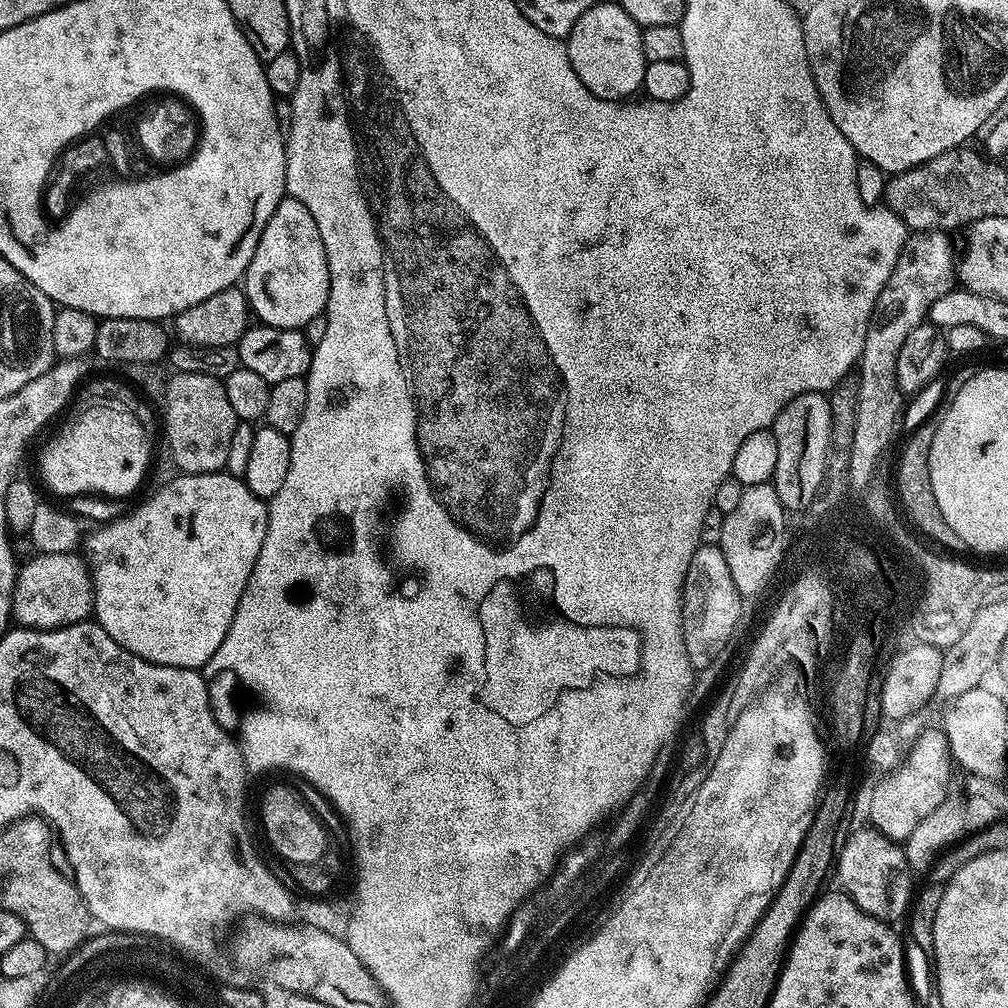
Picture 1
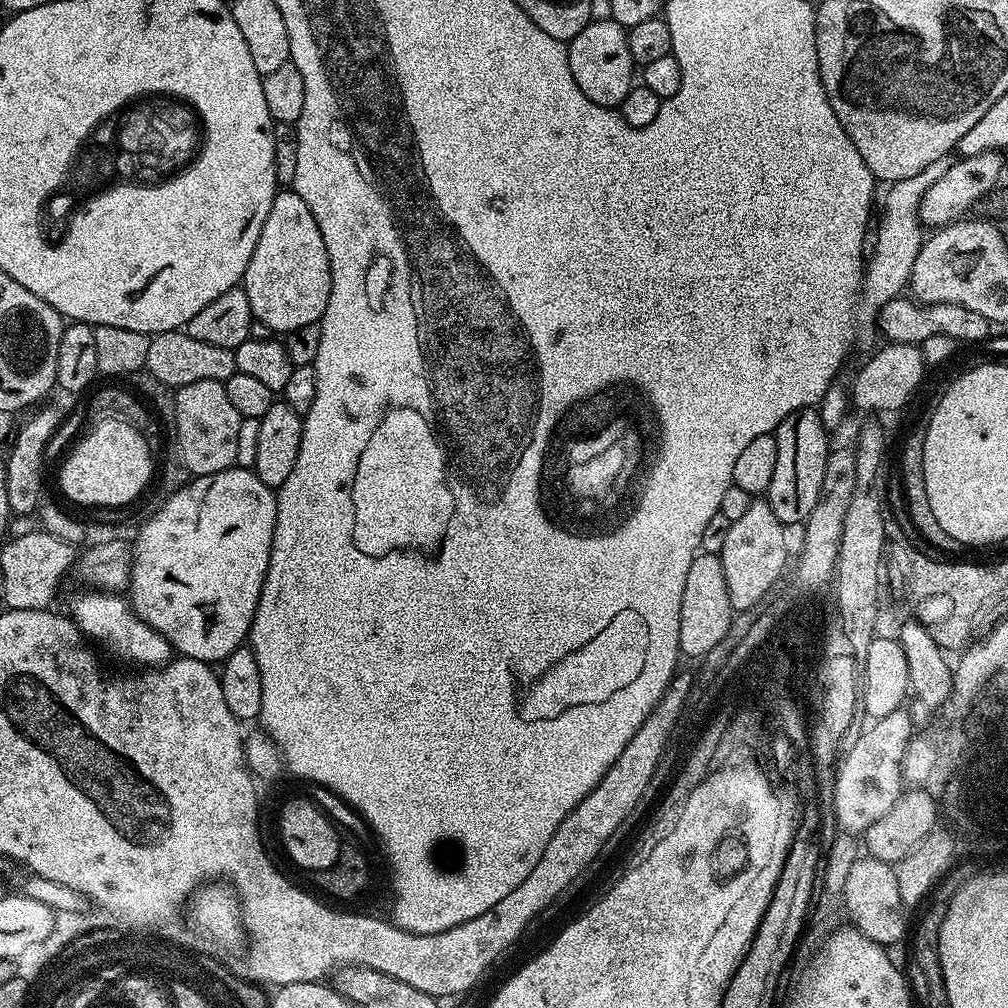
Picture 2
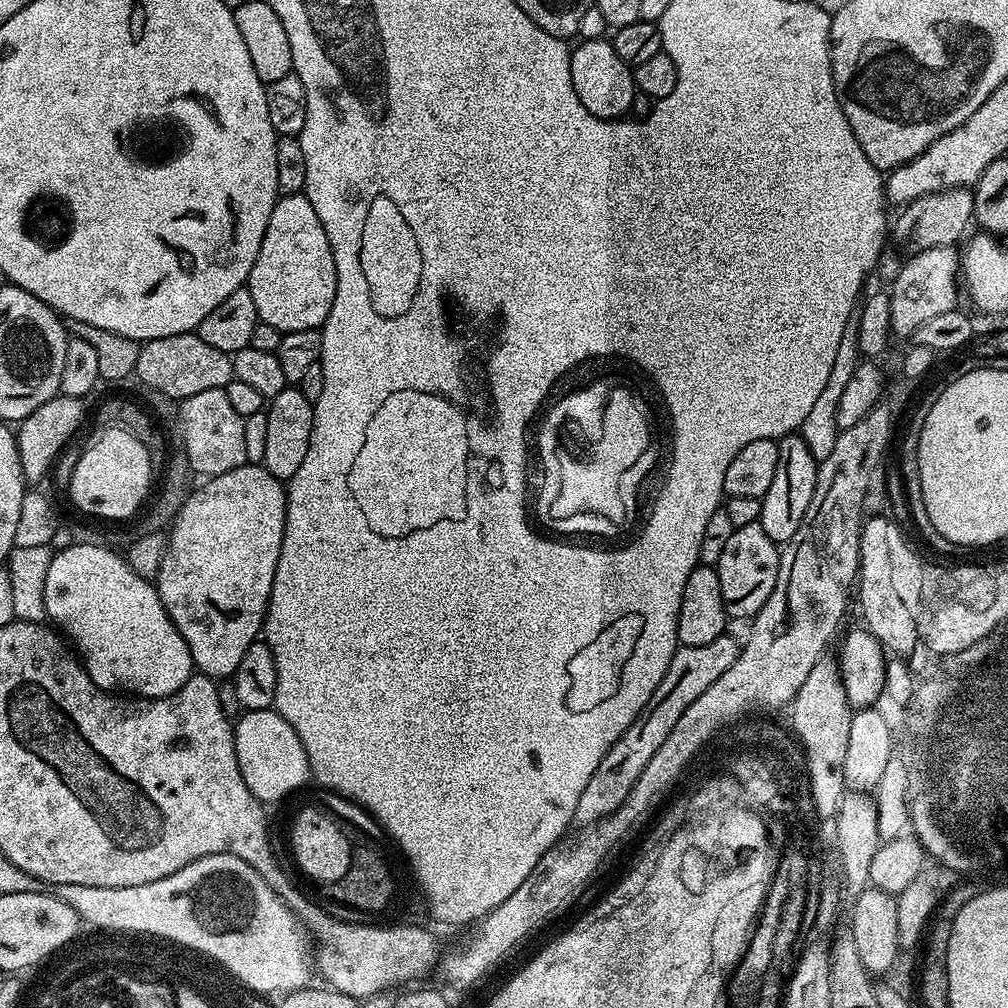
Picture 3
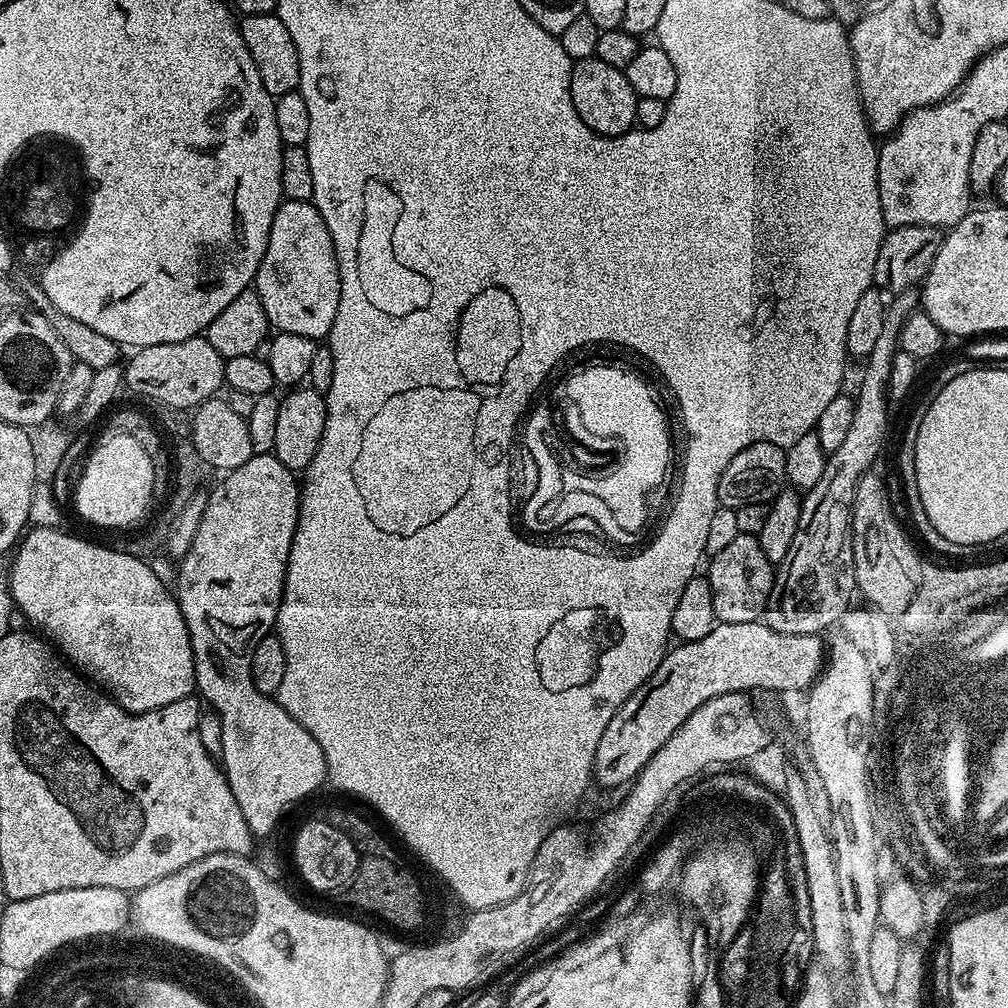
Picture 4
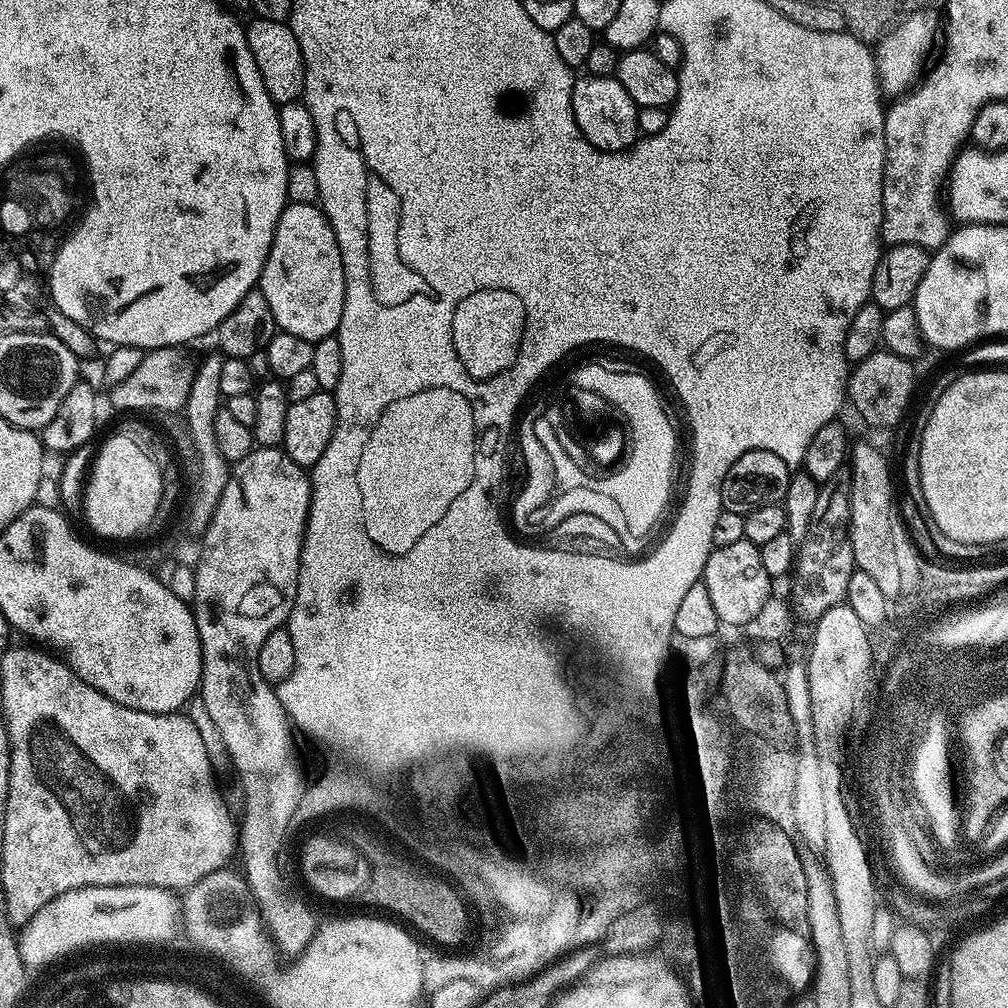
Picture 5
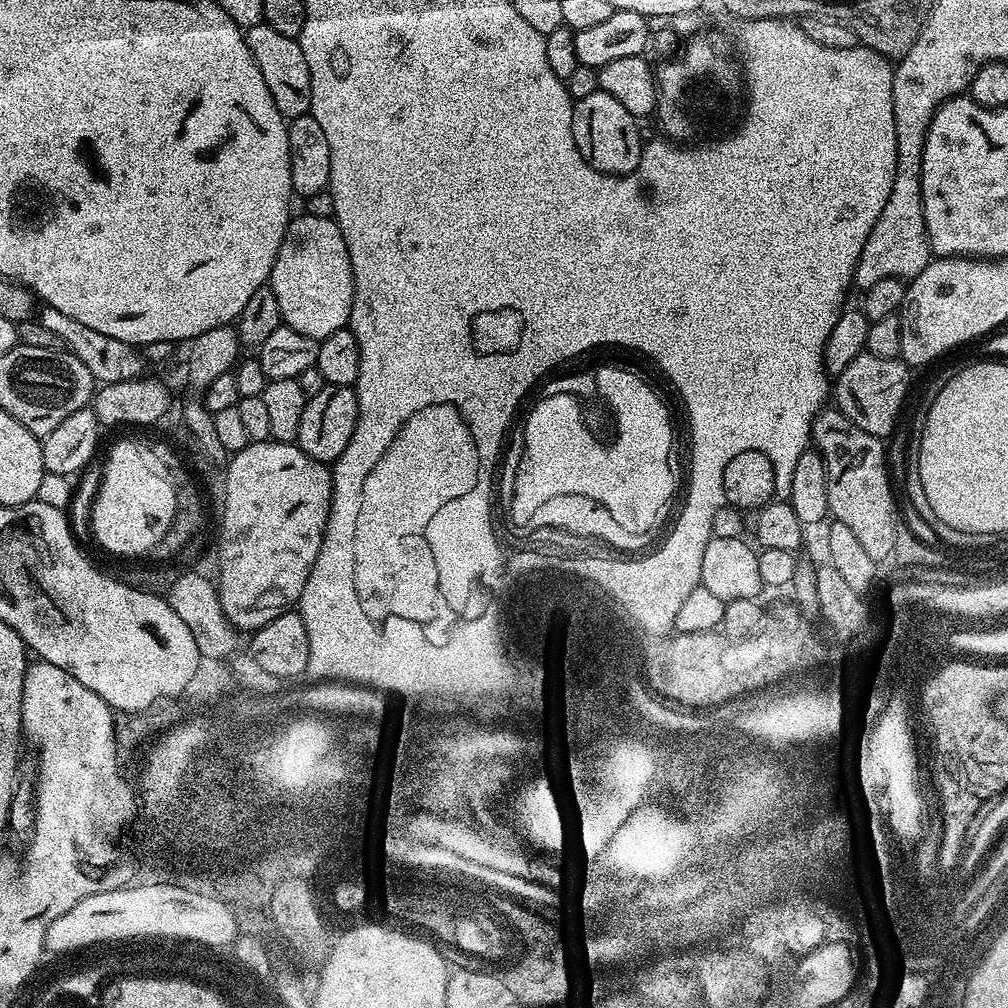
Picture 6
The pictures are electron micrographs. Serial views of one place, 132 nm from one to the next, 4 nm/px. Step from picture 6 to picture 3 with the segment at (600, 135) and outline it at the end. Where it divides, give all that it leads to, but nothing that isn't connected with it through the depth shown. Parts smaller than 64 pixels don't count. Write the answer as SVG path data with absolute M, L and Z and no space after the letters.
M581 39L578 44L577 48L571 49L570 78L574 82L578 98L582 98L582 106L603 120L621 119L627 113L624 111L631 106L632 99L637 99L638 96L633 69L622 62L618 54L614 54L611 39Z

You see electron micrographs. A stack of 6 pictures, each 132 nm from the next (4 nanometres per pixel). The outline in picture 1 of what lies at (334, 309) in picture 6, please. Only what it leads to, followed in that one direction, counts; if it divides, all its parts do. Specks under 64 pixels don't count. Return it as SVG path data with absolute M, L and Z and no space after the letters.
M285 195L274 206L274 214L270 214L262 238L258 238L254 258L250 258L250 266L244 271L242 287L251 315L269 328L303 330L310 318L318 318L327 309L330 270L326 246L322 246L322 234L318 234L310 210L298 198Z

